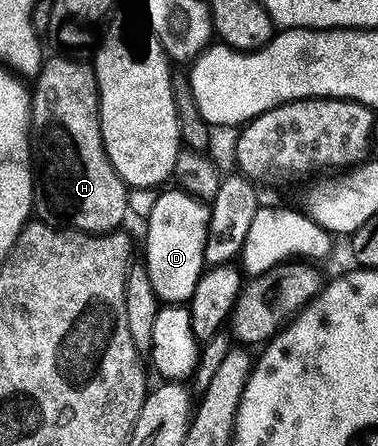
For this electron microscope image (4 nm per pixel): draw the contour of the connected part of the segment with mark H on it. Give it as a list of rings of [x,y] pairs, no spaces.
[[[49,59],[41,65],[41,72],[35,76],[34,87],[31,87],[31,106],[29,109],[29,125],[31,128],[31,162],[33,164],[33,211],[42,223],[49,223],[52,227],[82,231],[88,235],[106,235],[108,231],[118,230],[122,226],[125,214],[129,211],[130,188],[126,187],[119,173],[111,165],[105,152],[103,137],[101,136],[101,101],[97,97],[97,79],[93,75],[92,66],[88,62],[80,63],[77,59]]]

